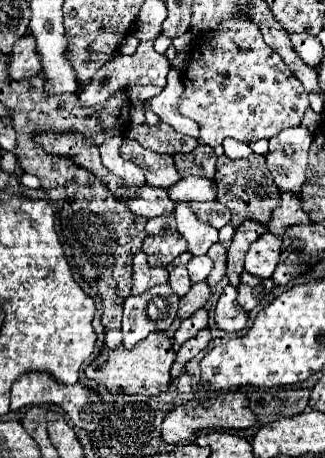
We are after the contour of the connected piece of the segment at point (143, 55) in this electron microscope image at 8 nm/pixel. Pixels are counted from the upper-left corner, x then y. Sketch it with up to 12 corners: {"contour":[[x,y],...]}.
{"contour":[[141,41],[135,55],[116,55],[79,91],[99,105],[129,85],[165,87],[169,61]]}

